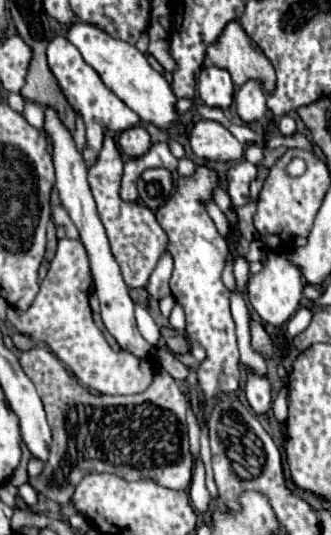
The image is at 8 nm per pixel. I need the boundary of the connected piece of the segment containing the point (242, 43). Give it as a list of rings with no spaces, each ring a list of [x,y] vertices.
[[[230,21],[226,25],[218,43],[208,49],[208,59],[212,65],[226,69],[238,87],[250,79],[256,79],[268,95],[274,91],[274,67],[266,55],[248,39],[238,21]]]

